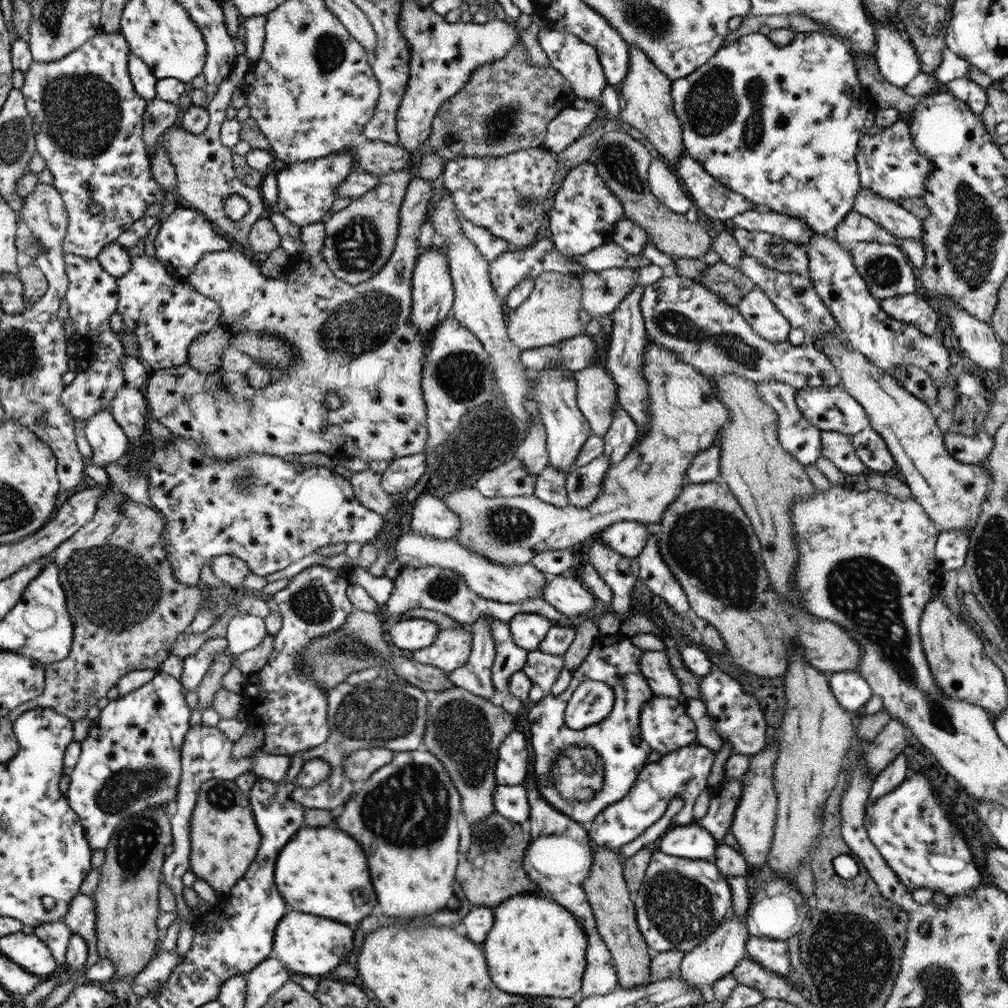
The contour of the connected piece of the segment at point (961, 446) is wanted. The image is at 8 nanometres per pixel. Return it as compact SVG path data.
M952 431L944 436L947 450L956 461L962 463L976 465L986 463L994 447L992 436L982 435L968 439Z

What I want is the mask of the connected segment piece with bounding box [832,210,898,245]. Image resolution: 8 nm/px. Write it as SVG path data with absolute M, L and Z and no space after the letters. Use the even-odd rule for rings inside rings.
M856 210L850 211L843 222L832 233L838 243L851 245L860 241L876 241L880 244L894 245L898 240L875 220L858 214Z

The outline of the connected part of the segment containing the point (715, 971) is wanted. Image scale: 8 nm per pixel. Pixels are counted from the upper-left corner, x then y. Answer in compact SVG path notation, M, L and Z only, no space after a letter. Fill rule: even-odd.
M729 909L722 925L708 936L696 949L684 955L684 959L680 963L679 971L673 976L681 979L686 985L692 989L703 989L707 986L713 986L722 976L731 974L737 964L746 958L746 942L749 938L747 934L746 917L738 919L733 916L733 910Z

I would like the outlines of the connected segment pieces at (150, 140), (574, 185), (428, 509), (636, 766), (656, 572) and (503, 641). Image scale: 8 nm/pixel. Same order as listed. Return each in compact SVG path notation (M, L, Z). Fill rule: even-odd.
M154 98L148 100L144 109L144 119L142 119L142 138L146 142L146 154L152 157L152 152L156 148L156 140L166 129L176 125L178 112L181 110L177 102L168 102Z
M590 160L572 167L562 181L562 187L554 195L554 204L548 212L550 242L568 258L582 255L590 250L614 242L617 221L624 217L620 199L600 177L596 165Z
M426 495L414 504L410 531L436 539L452 539L460 532L462 519L454 513L443 500Z
M603 632L582 664L572 671L568 688L559 695L545 696L530 710L534 785L544 797L544 787L554 786L559 794L548 794L548 803L580 824L594 820L603 808L623 799L640 769L649 762L648 756L653 750L642 738L640 716L644 704L655 694L640 671L642 654L644 650L632 644L630 637L622 632ZM586 679L608 684L614 691L614 707L598 724L572 730L564 723L565 709L574 689Z
M652 534L644 550L637 556L639 577L644 584L667 602L679 615L687 614L689 602L684 589L671 574L668 564L660 554L658 534Z
M492 617L490 630L492 630L495 644L494 666L491 668L492 683L494 683L496 692L508 692L510 677L514 672L522 671L526 664L528 651L518 647L512 641L508 621L502 622L500 619Z

